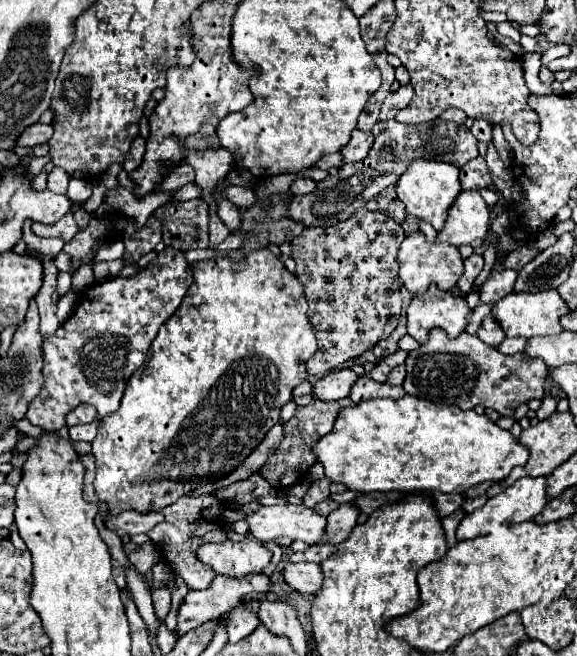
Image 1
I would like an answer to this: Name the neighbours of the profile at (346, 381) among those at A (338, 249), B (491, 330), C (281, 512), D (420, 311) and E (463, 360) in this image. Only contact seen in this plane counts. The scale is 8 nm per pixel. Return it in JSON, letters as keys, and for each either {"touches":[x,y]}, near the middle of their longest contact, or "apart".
{"A":{"touches":[331,371]},"B":"apart","C":"apart","D":"apart","E":"apart"}

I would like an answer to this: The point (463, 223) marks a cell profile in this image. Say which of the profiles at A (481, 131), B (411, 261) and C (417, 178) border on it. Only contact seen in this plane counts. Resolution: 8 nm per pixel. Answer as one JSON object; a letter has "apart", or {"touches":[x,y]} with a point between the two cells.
{"A":"apart","B":{"touches":[447,242]},"C":{"touches":[449,208]}}

